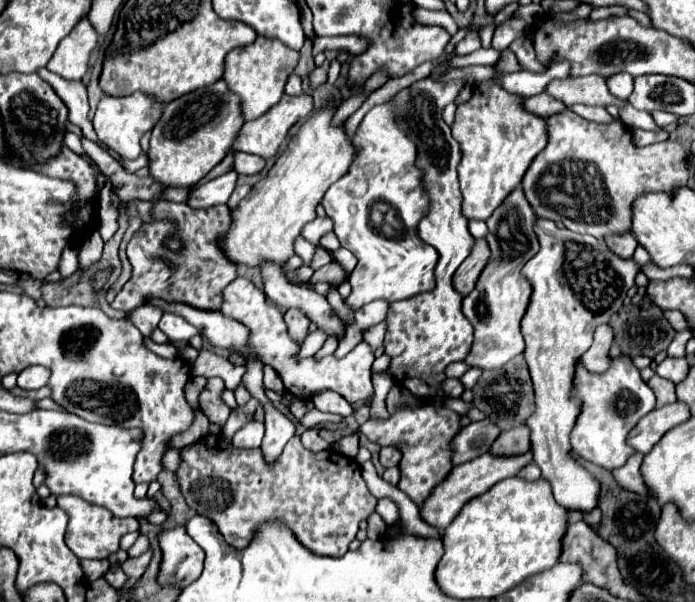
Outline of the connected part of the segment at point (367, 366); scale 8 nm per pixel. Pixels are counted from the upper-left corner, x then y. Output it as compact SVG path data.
M235 278L223 290L221 312L225 312L225 316L231 316L235 320L243 322L251 330L251 338L249 338L251 346L257 350L261 360L265 360L269 366L273 366L277 370L277 374L283 380L285 391L293 392L293 394L311 394L317 390L335 390L337 394L347 398L351 404L355 404L357 400L373 396L371 364L373 364L375 356L373 356L373 350L369 348L367 342L359 342L353 348L353 352L349 352L341 360L335 356L327 356L323 360L315 360L315 358L299 360L297 358L299 344L295 344L289 338L285 322L283 322L283 312L275 304L269 304L265 292L257 290L255 284L245 280L245 278Z

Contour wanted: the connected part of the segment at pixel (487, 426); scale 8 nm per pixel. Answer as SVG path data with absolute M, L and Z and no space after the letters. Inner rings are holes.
M489 420L471 422L469 426L461 428L459 434L451 440L451 450L453 450L451 462L457 466L485 454L497 436L499 428L493 422Z

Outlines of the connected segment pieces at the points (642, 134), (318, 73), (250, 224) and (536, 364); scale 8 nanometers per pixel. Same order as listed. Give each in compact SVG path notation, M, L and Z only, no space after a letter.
M633 130L633 142L637 146L649 146L649 144L655 144L655 142L663 142L669 138L669 132L667 130L661 130L661 132L647 132L647 130Z
M325 60L320 67L314 69L310 75L310 85L312 88L315 89L327 81L329 66L330 61Z
M325 106L323 110L315 112L301 128L299 132L291 138L287 150L275 160L273 168L267 172L265 178L261 178L253 190L239 202L239 206L231 214L231 224L227 234L221 238L219 246L223 256L233 262L235 266L243 264L249 268L261 268L267 262L283 266L287 258L293 256L293 242L301 234L301 228L315 218L315 206L321 202L321 196L329 188L329 184L337 182L349 168L355 148L349 142L347 134L343 128L331 128L331 116L333 116L333 106Z
M537 218L533 224L533 230L537 234L537 240L541 244L541 250L523 266L521 274L531 284L531 300L527 306L527 312L521 320L521 332L525 338L525 360L529 364L529 372L535 386L535 414L529 418L531 428L531 450L533 450L533 462L541 468L543 478L551 484L555 500L565 508L579 508L579 510L591 510L597 504L597 482L589 472L583 472L579 464L571 458L571 444L569 444L569 432L579 416L579 400L571 400L571 382L573 382L573 368L575 360L591 346L593 332L599 324L609 322L609 318L621 308L627 290L635 284L635 276L639 272L639 266L633 260L621 260L617 258L605 242L593 238L569 232L567 228L557 228L555 222Z

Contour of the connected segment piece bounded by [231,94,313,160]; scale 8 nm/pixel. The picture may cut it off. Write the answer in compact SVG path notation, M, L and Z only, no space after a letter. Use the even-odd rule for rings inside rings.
M283 94L283 98L277 102L277 106L273 106L267 114L263 114L261 118L257 120L251 120L251 122L245 122L243 128L239 130L239 136L235 138L235 144L231 146L233 152L235 150L241 150L241 152L249 152L249 154L257 154L261 158L271 158L277 154L279 146L283 144L289 128L299 122L301 118L309 116L313 112L313 96L311 94L299 94L299 96L289 96L289 94Z

